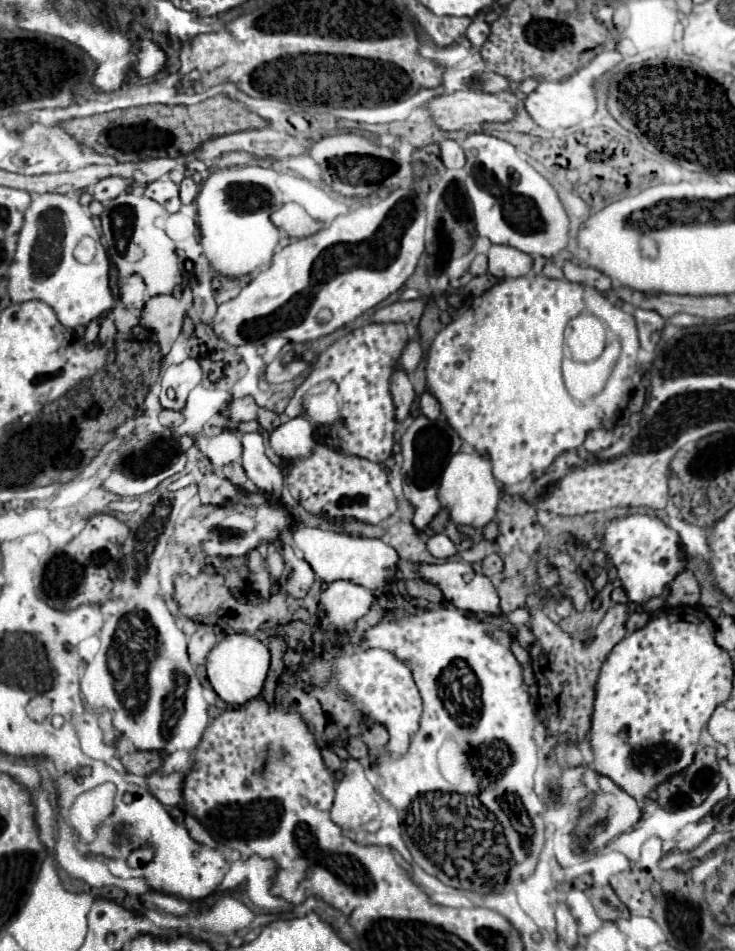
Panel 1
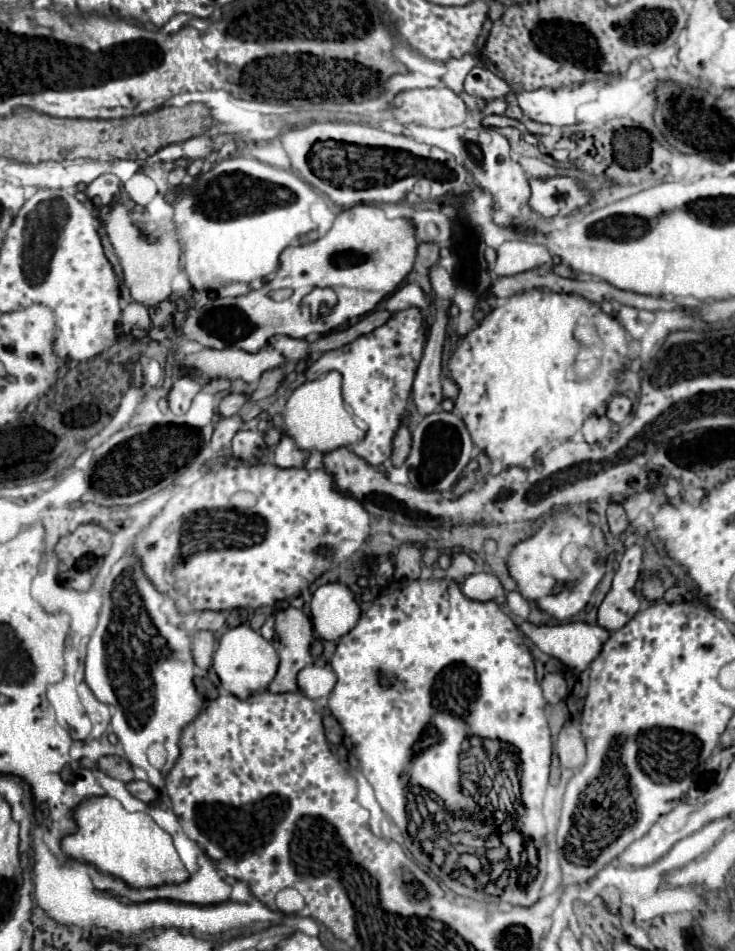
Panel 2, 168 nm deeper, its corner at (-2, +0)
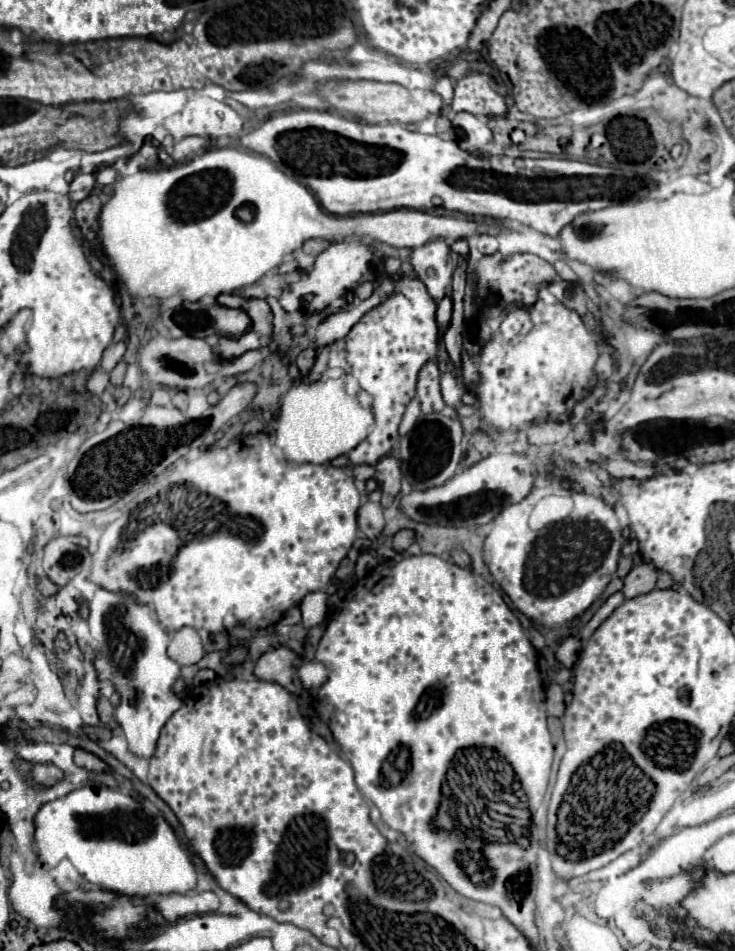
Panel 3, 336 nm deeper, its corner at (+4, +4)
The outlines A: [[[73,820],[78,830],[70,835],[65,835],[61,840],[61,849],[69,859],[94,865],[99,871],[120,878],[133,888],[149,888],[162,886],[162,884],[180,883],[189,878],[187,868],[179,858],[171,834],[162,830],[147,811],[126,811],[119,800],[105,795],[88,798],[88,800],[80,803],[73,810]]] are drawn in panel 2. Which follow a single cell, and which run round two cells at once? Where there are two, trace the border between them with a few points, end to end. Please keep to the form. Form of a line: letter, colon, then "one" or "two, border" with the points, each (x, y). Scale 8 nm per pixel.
A: one

